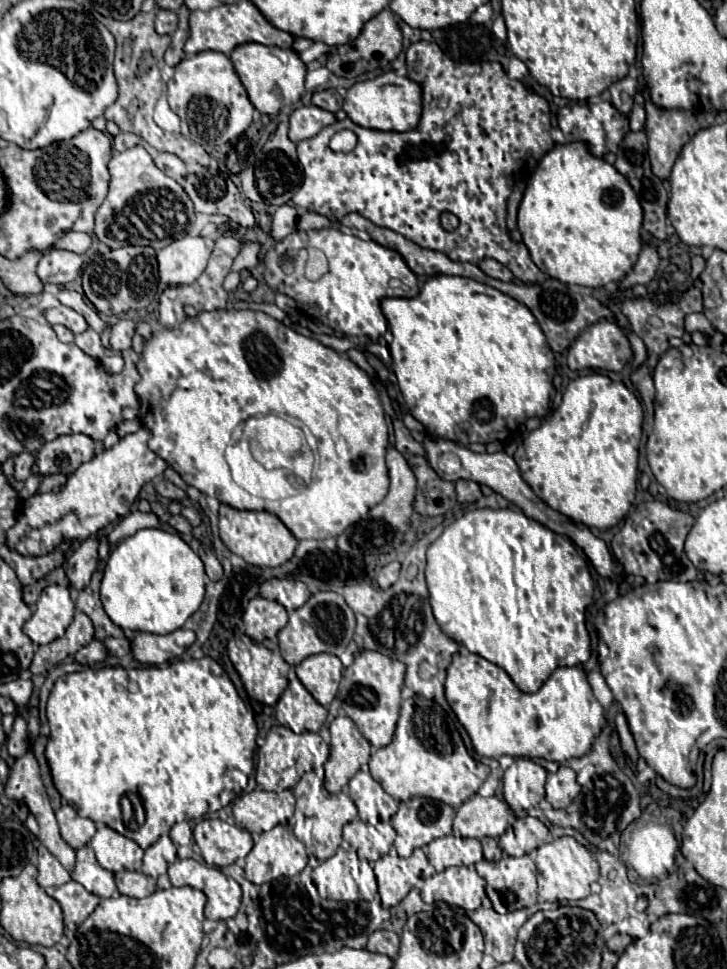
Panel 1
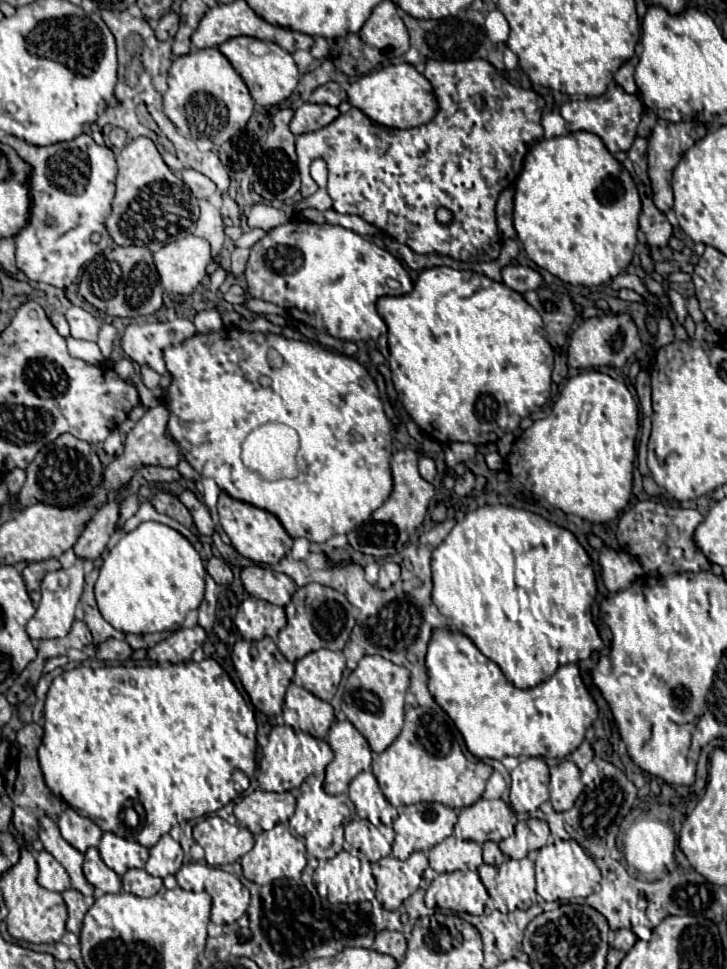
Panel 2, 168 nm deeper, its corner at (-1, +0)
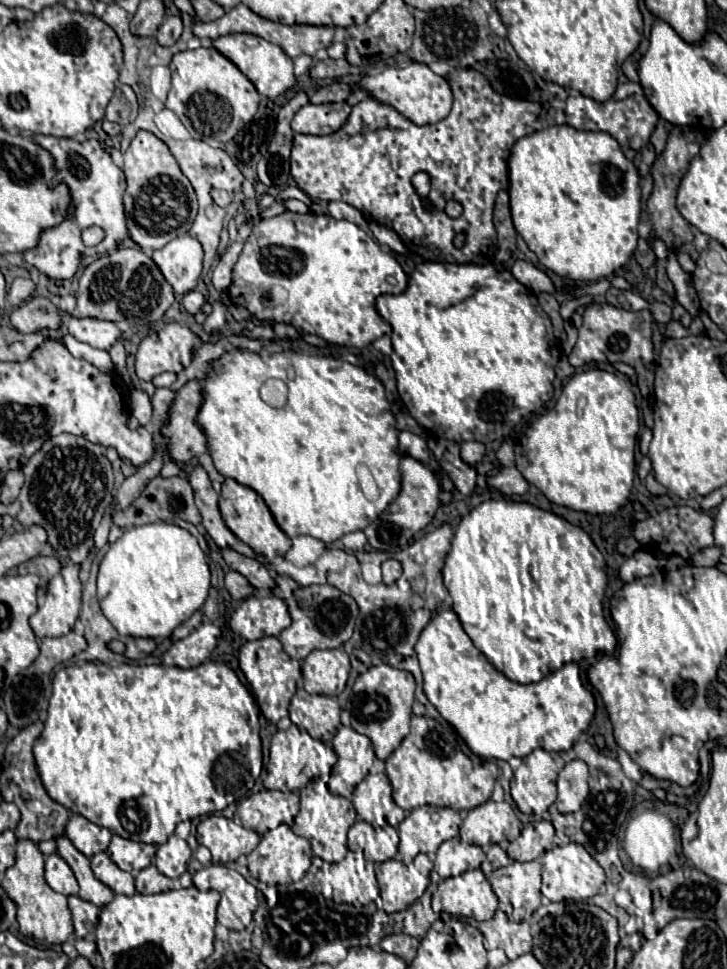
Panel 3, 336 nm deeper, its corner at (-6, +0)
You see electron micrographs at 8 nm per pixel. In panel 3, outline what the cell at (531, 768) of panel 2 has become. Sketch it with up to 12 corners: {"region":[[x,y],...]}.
{"region":[[535,749],[511,777],[521,813],[541,817],[555,803],[553,757]]}

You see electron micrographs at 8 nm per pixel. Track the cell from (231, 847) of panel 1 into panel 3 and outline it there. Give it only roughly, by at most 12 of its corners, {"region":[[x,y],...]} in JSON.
{"region":[[223,815],[197,825],[215,863],[235,861],[259,835]]}

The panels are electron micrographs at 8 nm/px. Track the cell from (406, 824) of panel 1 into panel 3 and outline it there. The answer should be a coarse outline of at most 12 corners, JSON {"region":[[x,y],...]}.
{"region":[[417,807],[399,823],[409,865],[459,835],[461,815]]}

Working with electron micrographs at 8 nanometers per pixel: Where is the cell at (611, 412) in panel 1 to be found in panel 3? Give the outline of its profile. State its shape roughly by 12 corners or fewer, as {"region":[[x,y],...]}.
{"region":[[591,368],[526,428],[521,475],[609,515],[635,477],[631,383]]}

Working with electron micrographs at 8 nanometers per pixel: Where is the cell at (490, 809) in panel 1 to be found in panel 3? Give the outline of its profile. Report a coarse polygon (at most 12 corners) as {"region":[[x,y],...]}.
{"region":[[487,801],[463,819],[467,841],[487,849],[519,837],[509,803]]}

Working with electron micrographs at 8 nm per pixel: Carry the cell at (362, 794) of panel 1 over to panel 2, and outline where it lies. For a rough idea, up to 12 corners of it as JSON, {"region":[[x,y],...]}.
{"region":[[370,771],[352,779],[348,789],[356,813],[382,823],[380,787]]}

